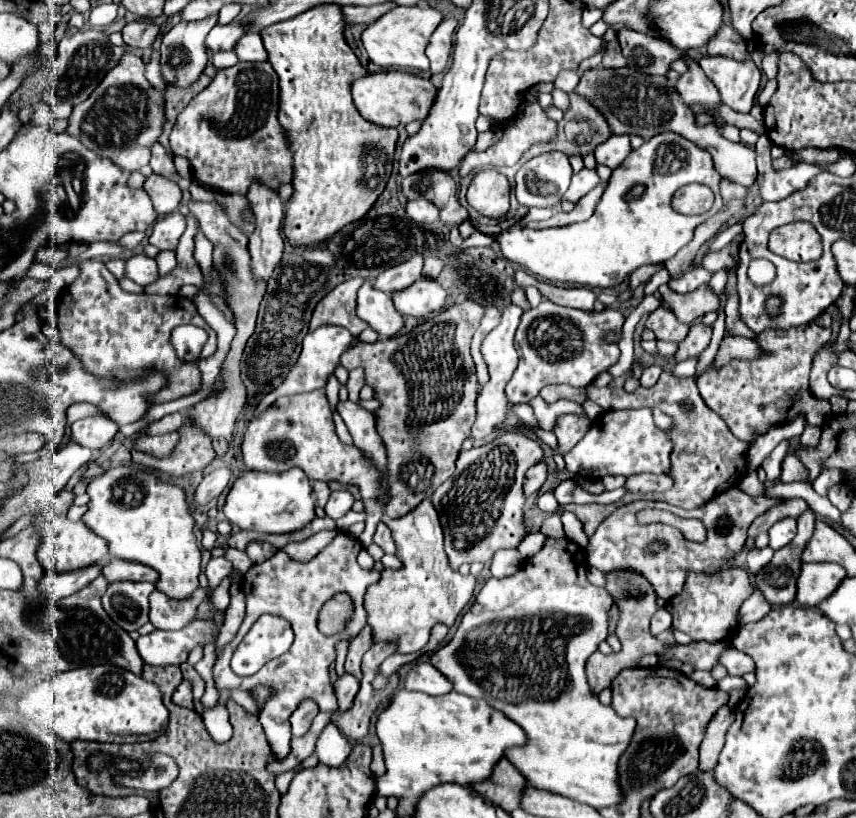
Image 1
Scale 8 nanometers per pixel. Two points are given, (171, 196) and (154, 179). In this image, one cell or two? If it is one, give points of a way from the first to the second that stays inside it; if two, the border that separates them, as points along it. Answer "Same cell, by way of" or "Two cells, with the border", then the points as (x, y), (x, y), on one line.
Same cell, by way of (163, 188)

